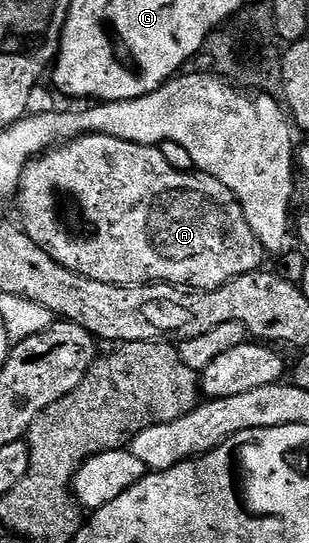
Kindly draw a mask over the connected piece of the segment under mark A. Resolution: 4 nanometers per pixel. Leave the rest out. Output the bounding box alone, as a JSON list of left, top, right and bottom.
[16,134,264,290]

